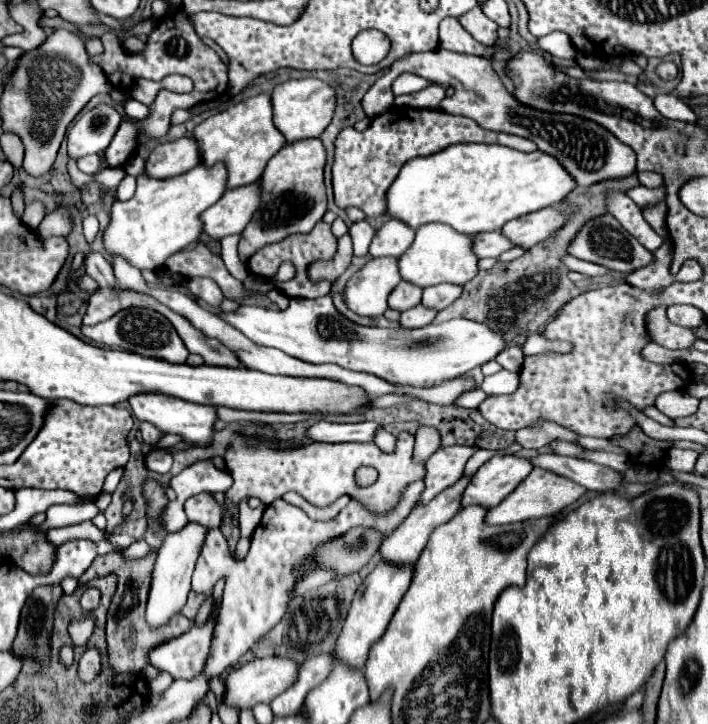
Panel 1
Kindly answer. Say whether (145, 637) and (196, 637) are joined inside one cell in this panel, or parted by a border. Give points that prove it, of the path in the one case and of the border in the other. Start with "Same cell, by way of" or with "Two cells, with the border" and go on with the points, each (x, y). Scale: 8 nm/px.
Two cells, with the border (148, 665), (148, 649), (154, 648), (156, 645), (172, 637), (180, 636), (195, 626), (205, 625), (210, 620)

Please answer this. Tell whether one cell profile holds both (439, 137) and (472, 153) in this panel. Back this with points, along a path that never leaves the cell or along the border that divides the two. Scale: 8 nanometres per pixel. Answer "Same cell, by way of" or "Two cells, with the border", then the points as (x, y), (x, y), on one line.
Two cells, with the border (399, 174), (401, 168), (409, 160), (417, 156), (435, 154), (435, 152), (440, 152), (453, 144), (495, 143), (527, 153)

